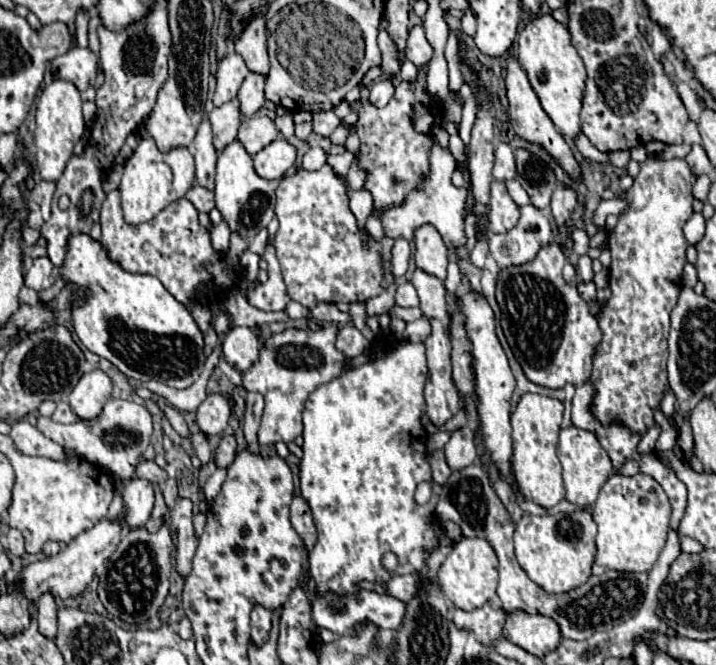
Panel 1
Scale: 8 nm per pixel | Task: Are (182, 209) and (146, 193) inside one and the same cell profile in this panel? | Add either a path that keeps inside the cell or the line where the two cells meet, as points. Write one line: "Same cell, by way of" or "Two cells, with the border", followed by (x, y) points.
Two cells, with the border (119, 190), (123, 216), (130, 225), (147, 223), (154, 219), (154, 217), (157, 217), (170, 203), (185, 198)

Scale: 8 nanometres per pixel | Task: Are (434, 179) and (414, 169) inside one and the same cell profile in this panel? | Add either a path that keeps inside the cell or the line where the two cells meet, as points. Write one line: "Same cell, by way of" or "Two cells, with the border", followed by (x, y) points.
Two cells, with the border (407, 197), (408, 193), (420, 184), (422, 175), (424, 175), (424, 173), (427, 173), (427, 168), (429, 168), (428, 153), (430, 152), (431, 147)

